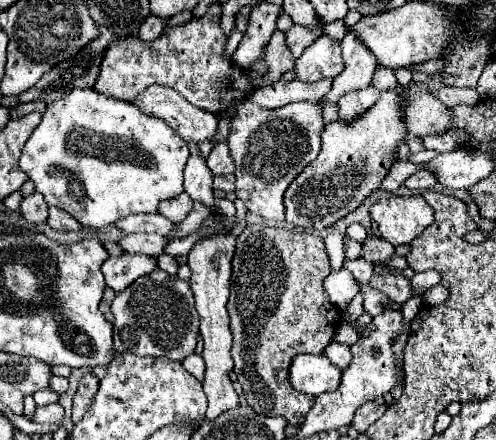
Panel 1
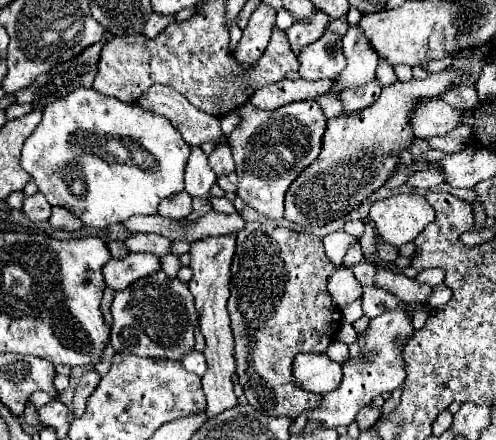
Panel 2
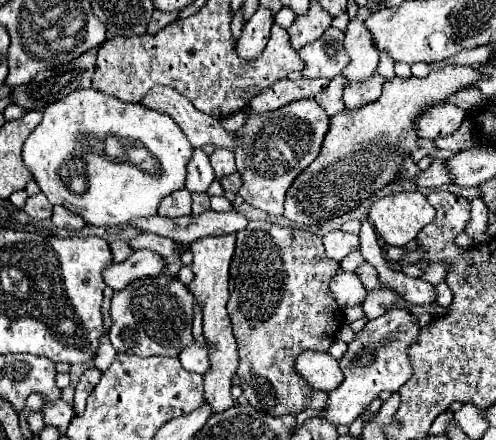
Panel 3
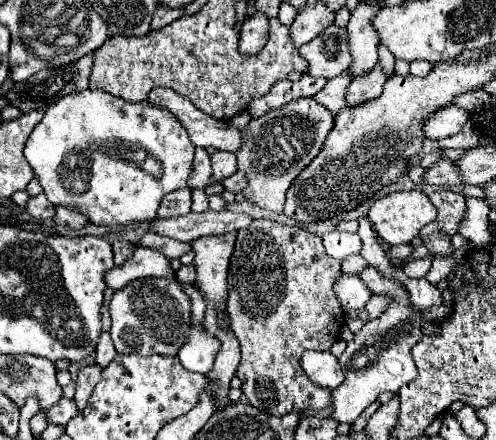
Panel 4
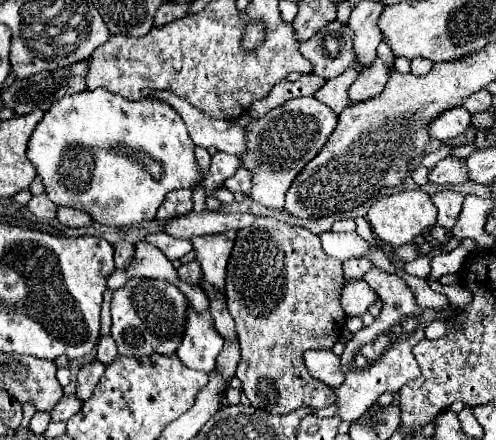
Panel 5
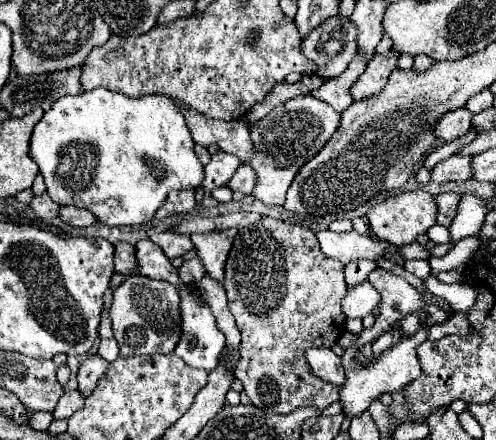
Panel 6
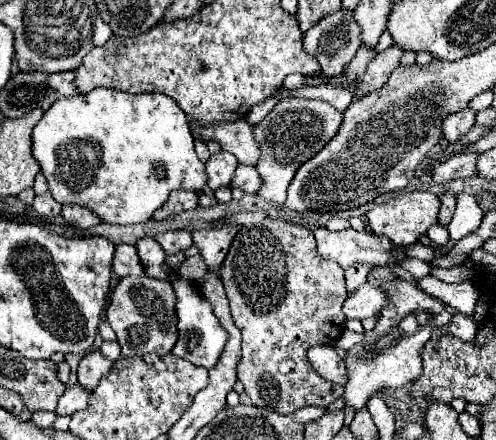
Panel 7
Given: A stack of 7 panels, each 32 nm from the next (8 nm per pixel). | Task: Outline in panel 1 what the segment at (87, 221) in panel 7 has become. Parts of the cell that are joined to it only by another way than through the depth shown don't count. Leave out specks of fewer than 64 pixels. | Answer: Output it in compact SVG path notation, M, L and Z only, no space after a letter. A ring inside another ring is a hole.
M50 208L48 226L54 230L64 230L64 232L78 232L82 228L80 222L74 220L74 216L70 216L68 212L64 212L60 208Z

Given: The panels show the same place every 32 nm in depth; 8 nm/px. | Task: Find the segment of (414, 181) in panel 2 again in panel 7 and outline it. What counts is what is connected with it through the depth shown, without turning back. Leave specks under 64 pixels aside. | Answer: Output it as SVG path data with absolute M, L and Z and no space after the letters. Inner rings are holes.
M470 152L470 154L454 154L448 162L440 164L432 172L432 180L436 184L444 184L454 178L470 178L476 174L476 162L478 162L480 152Z

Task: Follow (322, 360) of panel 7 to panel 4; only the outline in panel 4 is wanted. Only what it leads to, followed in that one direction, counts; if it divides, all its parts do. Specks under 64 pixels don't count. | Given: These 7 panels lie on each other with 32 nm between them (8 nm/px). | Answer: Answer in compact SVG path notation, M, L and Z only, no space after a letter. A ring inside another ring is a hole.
M308 350L302 356L302 368L308 372L308 378L312 382L320 384L322 388L338 388L344 382L344 372L340 370L338 358L332 352L320 352L320 350Z

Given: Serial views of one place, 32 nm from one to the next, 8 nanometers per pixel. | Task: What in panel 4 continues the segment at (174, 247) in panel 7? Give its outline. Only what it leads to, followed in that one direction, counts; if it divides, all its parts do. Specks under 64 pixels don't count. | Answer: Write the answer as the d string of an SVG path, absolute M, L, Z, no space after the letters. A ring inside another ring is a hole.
M148 232L142 236L142 240L138 244L144 244L144 246L150 246L150 248L156 248L158 252L162 252L166 258L174 260L174 258L180 258L182 254L190 252L190 244L188 242L180 242L180 240L172 240L168 236L160 236L160 234L154 234L154 232Z

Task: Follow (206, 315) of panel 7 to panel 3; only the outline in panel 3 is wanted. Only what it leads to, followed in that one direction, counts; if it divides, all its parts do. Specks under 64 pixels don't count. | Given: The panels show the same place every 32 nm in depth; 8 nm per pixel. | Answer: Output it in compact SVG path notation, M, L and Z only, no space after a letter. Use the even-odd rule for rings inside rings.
M192 340L180 354L180 362L188 372L206 374L210 370L210 344L200 344L198 340Z

